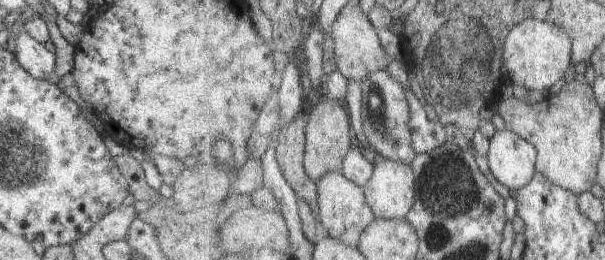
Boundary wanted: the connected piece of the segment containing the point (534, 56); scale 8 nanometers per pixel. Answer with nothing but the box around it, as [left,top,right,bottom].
[506,18,575,90]

